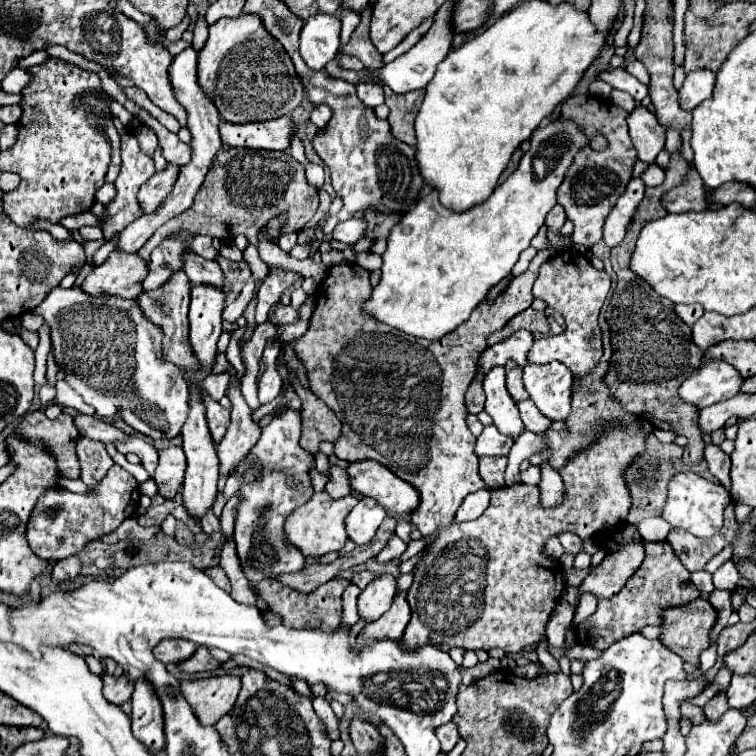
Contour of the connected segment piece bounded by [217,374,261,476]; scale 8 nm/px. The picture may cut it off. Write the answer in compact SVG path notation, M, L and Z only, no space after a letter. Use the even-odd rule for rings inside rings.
M237 374L231 376L225 396L231 402L231 426L225 434L225 438L217 444L217 458L219 458L219 474L231 474L235 466L249 454L257 438L261 436L259 424L251 418L251 408L247 406L241 390L241 380Z

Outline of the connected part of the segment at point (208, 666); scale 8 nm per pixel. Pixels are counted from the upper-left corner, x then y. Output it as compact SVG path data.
M199 646L197 648L197 652L189 658L189 660L185 660L185 662L181 662L179 664L179 668L183 670L183 672L205 672L205 670L217 670L221 666L221 662L219 660L215 660L213 656L211 656L211 652L209 652L209 648L207 646Z

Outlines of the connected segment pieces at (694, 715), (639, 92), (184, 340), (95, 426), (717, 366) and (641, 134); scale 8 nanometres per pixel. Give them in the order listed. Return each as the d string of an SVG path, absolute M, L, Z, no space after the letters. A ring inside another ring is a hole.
M685 704L685 706L683 706L683 716L691 718L691 722L693 722L693 724L697 724L697 722L703 722L703 720L705 720L703 708L693 706L693 704Z
M615 68L615 70L603 70L597 74L599 80L611 84L613 88L617 90L623 90L623 92L629 92L635 102L641 102L645 96L647 96L647 86L641 84L637 78L633 78L625 68Z
M179 270L177 274L173 274L173 278L169 278L169 282L165 282L165 286L137 296L137 304L141 306L141 312L145 314L145 318L149 318L155 326L161 326L163 330L163 342L161 342L163 358L167 362L175 362L175 366L179 366L183 372L193 370L193 366L201 366L193 358L193 350L189 346L189 322L187 322L187 310L189 310L189 298L191 298L189 294L191 294L189 278L185 276L183 270Z
M77 414L73 416L73 422L79 430L81 436L91 438L91 440L99 440L99 442L115 442L115 440L125 440L127 434L121 432L119 428L115 428L113 424L105 422L103 418L95 418L95 416L85 416L85 414Z
M707 362L701 364L679 388L679 394L685 402L693 402L697 408L711 406L715 402L733 398L739 394L743 378L727 362Z
M641 104L635 106L635 110L629 114L627 124L633 146L637 150L637 158L647 164L653 164L655 156L665 146L665 128L661 128L655 114Z

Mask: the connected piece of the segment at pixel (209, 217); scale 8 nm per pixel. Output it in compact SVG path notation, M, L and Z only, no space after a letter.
M225 148L219 150L213 158L213 166L205 176L205 182L201 184L193 206L163 224L138 254L149 261L151 252L167 234L181 230L187 230L191 234L205 234L211 238L217 236L219 240L229 240L243 234L249 244L257 246L259 234L267 232L269 218L277 218L279 212L285 212L289 220L285 220L285 230L281 230L281 234L299 232L313 218L317 206L317 190L309 186L303 166L291 154L273 150Z

